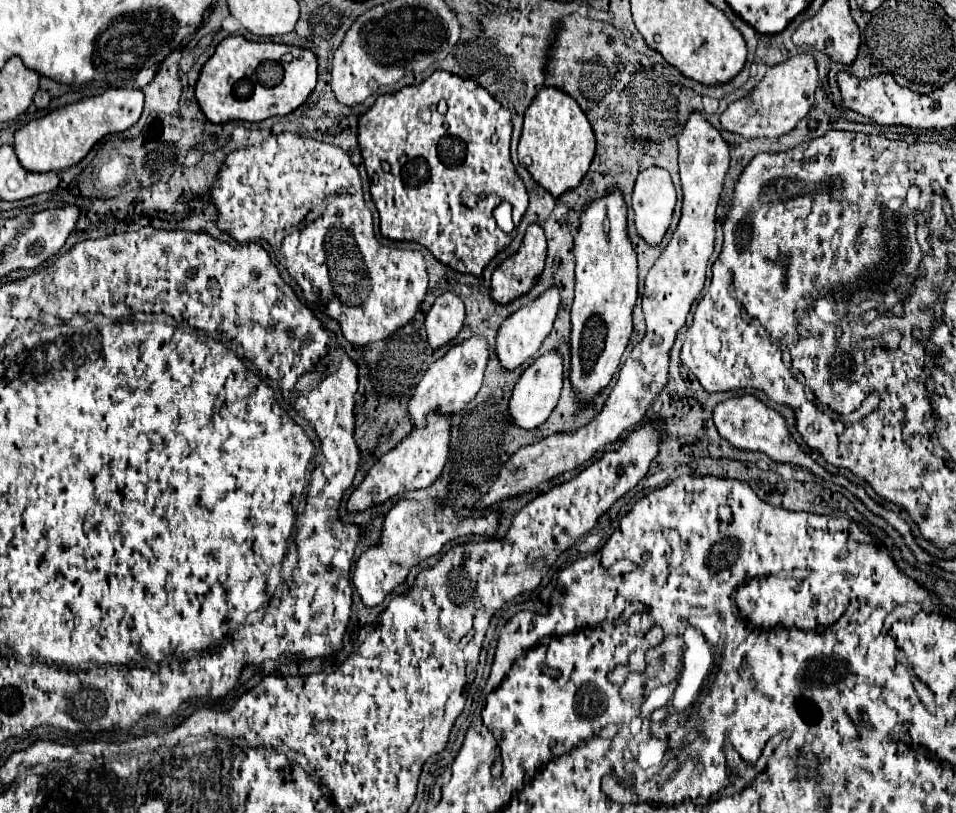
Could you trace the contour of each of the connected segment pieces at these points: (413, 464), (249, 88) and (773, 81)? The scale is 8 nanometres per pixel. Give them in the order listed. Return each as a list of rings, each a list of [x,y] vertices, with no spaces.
[[[433,410],[429,414],[425,426],[415,426],[393,450],[389,450],[365,476],[361,486],[351,494],[349,498],[349,510],[367,510],[377,504],[383,504],[385,500],[421,490],[431,486],[439,476],[441,470],[445,468],[449,460],[449,436],[451,436],[451,418],[453,414],[441,414],[439,410]]]
[[[229,36],[221,40],[215,54],[203,66],[195,84],[195,94],[203,114],[215,124],[229,120],[261,122],[299,108],[313,92],[315,84],[317,58],[313,52],[297,46],[249,42],[243,36]]]
[[[797,54],[781,64],[767,68],[763,80],[743,98],[729,104],[721,114],[721,126],[729,132],[737,132],[743,138],[779,138],[789,134],[795,124],[807,116],[813,94],[819,84],[817,64],[811,54]]]

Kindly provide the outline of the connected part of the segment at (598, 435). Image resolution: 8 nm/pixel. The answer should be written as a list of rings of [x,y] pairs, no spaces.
[[[699,110],[691,112],[679,136],[679,170],[681,170],[681,184],[683,184],[681,220],[669,244],[665,246],[663,254],[659,256],[659,260],[653,264],[653,268],[645,278],[643,314],[647,322],[647,332],[645,332],[645,338],[639,344],[635,344],[633,352],[625,360],[619,372],[617,386],[611,390],[603,410],[589,424],[573,432],[551,434],[513,454],[503,464],[497,476],[497,482],[479,500],[477,508],[487,508],[511,496],[519,496],[539,486],[541,482],[555,478],[557,474],[575,470],[575,466],[589,462],[599,448],[617,442],[623,432],[629,432],[637,424],[641,424],[645,420],[649,406],[667,386],[669,350],[675,342],[675,334],[685,326],[685,320],[693,302],[703,292],[707,262],[715,250],[715,230],[717,230],[715,210],[721,198],[723,178],[729,170],[729,144],[723,140],[719,130],[713,128],[703,118]]]

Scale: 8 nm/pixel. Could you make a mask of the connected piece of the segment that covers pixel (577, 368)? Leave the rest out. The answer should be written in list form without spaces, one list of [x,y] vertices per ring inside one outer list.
[[[611,186],[601,198],[589,202],[579,218],[579,230],[573,240],[573,254],[575,254],[575,300],[571,306],[571,384],[581,400],[591,400],[601,388],[605,388],[627,348],[631,338],[631,314],[637,302],[637,284],[639,284],[639,270],[637,270],[637,256],[627,234],[627,206],[623,200],[621,190]]]

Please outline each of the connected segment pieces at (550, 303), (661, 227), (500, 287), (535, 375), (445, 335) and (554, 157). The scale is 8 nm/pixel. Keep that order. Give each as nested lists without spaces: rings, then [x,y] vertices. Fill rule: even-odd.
[[[551,286],[541,296],[537,296],[533,302],[529,302],[527,306],[521,306],[517,312],[513,312],[509,318],[505,318],[505,322],[499,328],[497,344],[495,344],[495,350],[497,350],[499,360],[501,360],[501,366],[505,366],[507,370],[515,370],[525,360],[529,360],[539,350],[541,342],[549,336],[559,308],[561,308],[559,290],[557,290],[557,286]]]
[[[651,166],[637,176],[633,190],[633,212],[637,232],[649,242],[659,244],[665,236],[675,210],[675,186],[667,170]]]
[[[539,224],[527,228],[519,250],[503,260],[493,272],[491,298],[499,304],[507,304],[513,298],[523,296],[537,276],[543,272],[547,258],[547,238]]]
[[[549,350],[543,356],[539,356],[533,364],[529,364],[529,368],[523,372],[523,376],[519,378],[519,382],[513,388],[513,396],[511,396],[511,404],[509,404],[509,414],[511,414],[513,422],[525,430],[535,430],[537,426],[541,426],[559,402],[563,378],[565,378],[563,356],[557,350]]]
[[[451,292],[441,294],[425,316],[429,344],[433,348],[439,348],[449,340],[453,340],[463,328],[463,320],[465,320],[463,300]]]
[[[543,86],[525,112],[523,134],[519,140],[519,162],[529,170],[535,182],[557,198],[581,182],[589,170],[593,154],[595,134],[583,110],[565,92],[553,86]]]

